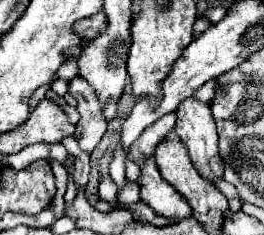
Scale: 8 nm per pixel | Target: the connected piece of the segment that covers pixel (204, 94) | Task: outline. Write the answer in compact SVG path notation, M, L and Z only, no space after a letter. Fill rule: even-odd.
M213 78L201 86L197 92L195 92L195 96L200 101L209 102L213 99L215 94L215 87L217 84L217 79Z

